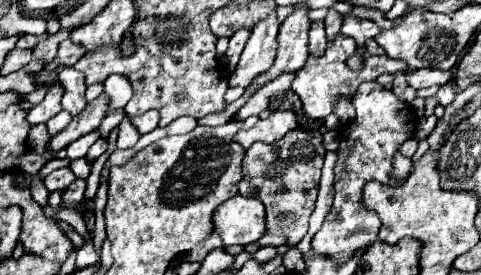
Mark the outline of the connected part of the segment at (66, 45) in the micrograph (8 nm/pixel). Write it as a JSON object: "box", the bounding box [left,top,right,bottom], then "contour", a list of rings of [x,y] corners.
{"box":[48,38,84,70],"contour":[[[66,38],[64,42],[60,42],[60,50],[56,54],[56,60],[52,64],[48,64],[48,70],[58,68],[60,64],[76,64],[82,56],[84,56],[84,46]]]}

